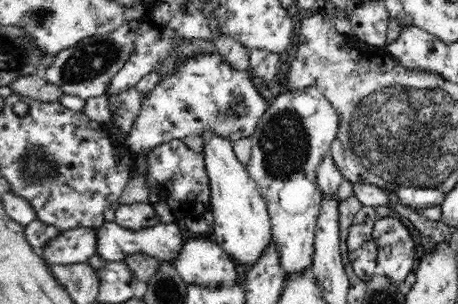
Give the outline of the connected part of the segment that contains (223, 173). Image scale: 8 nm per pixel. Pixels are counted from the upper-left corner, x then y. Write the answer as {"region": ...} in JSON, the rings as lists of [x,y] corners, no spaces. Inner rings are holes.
{"region":[[[203,135],[203,141],[205,141],[205,145],[202,154],[208,172],[214,217],[211,238],[225,250],[226,255],[231,255],[239,265],[247,267],[247,265],[257,264],[272,240],[270,213],[266,201],[259,191],[257,182],[249,175],[246,164],[239,161],[235,155],[231,140],[220,139],[218,135]]]}

